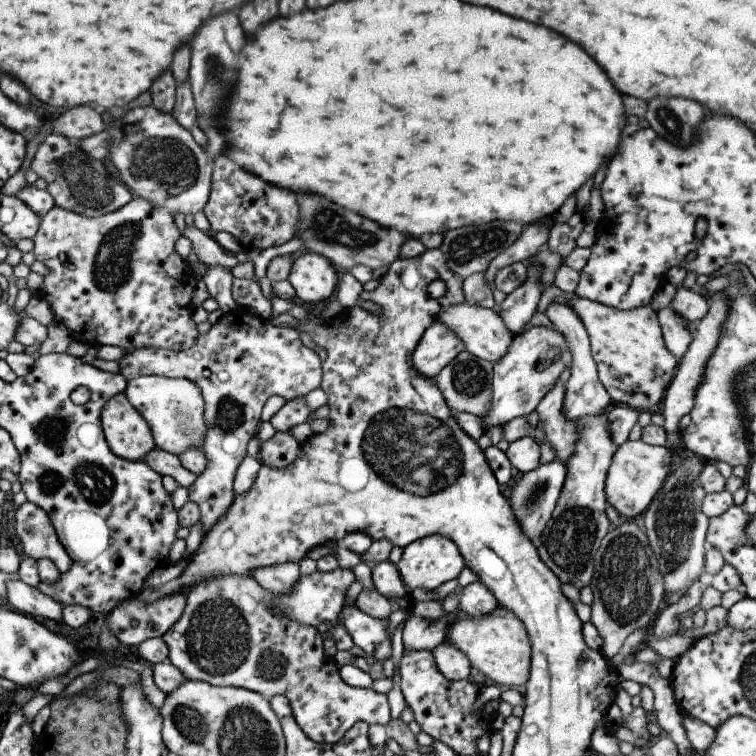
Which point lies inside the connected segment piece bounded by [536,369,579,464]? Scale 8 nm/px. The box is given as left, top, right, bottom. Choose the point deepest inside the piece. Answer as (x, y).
(562, 433)

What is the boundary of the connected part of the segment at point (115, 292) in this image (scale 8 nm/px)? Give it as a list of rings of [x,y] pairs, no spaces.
[[[136,197],[117,211],[99,217],[87,217],[55,204],[46,213],[46,216],[43,216],[41,219],[42,222],[40,223],[39,231],[33,238],[33,253],[35,254],[35,260],[42,261],[46,265],[46,268],[50,270],[50,274],[44,277],[40,296],[48,302],[50,308],[53,310],[54,320],[66,326],[74,338],[82,339],[86,343],[95,345],[96,347],[107,344],[118,346],[118,348],[125,350],[126,353],[146,347],[172,349],[173,351],[192,348],[192,345],[200,336],[198,329],[196,329],[197,324],[192,319],[192,312],[194,312],[196,307],[192,304],[192,292],[194,292],[198,281],[194,278],[194,272],[190,268],[190,264],[182,256],[178,255],[174,249],[174,244],[182,236],[182,233],[179,232],[174,223],[174,217],[168,211],[154,208],[147,200]]]

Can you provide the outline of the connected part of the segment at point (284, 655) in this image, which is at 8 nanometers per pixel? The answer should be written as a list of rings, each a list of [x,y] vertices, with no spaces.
[[[226,575],[207,581],[201,581],[197,586],[193,586],[185,596],[185,607],[180,620],[176,622],[168,632],[162,637],[169,648],[168,661],[172,663],[188,681],[200,681],[211,684],[212,686],[221,687],[242,687],[265,696],[271,699],[276,695],[284,695],[290,701],[294,718],[304,731],[304,734],[317,743],[335,743],[339,741],[345,732],[348,732],[357,722],[367,722],[368,726],[380,724],[388,726],[391,721],[390,707],[388,707],[388,699],[384,693],[377,693],[370,688],[351,687],[342,680],[339,675],[339,668],[335,666],[331,659],[324,654],[323,640],[325,635],[322,635],[315,626],[303,625],[298,621],[291,619],[289,616],[282,616],[273,611],[273,603],[275,602],[275,594],[264,587],[261,587],[252,577],[239,577],[236,575]]]

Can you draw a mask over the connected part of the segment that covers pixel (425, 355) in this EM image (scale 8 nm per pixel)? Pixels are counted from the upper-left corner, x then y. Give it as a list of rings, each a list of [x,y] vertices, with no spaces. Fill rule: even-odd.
[[[436,321],[422,335],[413,352],[413,363],[425,377],[436,378],[437,374],[464,350],[465,342],[462,342],[451,328]]]

